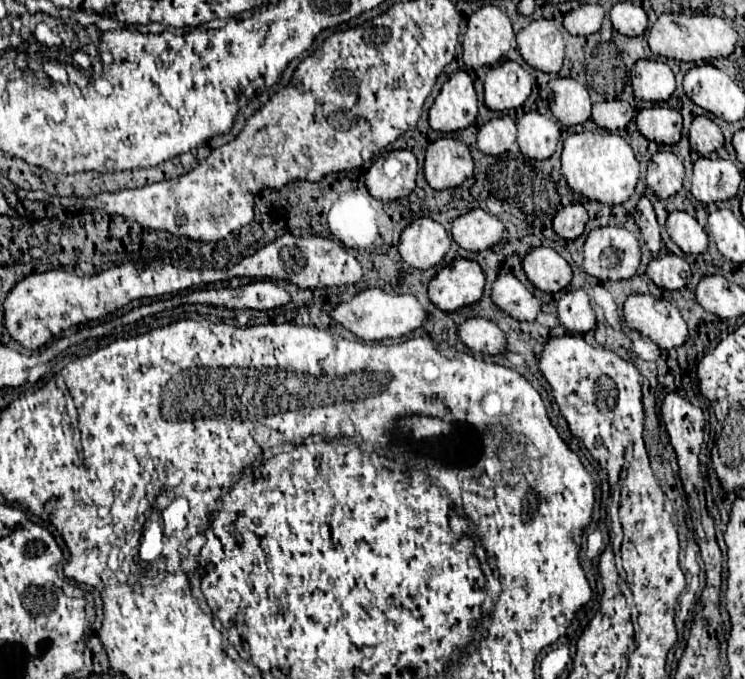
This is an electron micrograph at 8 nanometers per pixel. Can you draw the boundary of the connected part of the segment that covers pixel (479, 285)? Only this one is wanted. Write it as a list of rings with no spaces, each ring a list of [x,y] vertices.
[[[455,259],[429,283],[429,299],[447,313],[473,305],[483,297],[485,273],[477,261]]]

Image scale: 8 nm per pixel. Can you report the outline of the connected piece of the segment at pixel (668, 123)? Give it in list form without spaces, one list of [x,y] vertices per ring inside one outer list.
[[[669,107],[641,109],[637,115],[637,129],[649,141],[661,145],[675,145],[681,139],[683,117],[679,111]]]

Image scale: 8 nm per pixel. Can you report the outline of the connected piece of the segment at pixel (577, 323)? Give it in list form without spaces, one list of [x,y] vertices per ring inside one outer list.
[[[583,289],[567,291],[557,303],[557,315],[565,329],[575,333],[587,333],[595,329],[595,313],[589,303],[589,295]]]

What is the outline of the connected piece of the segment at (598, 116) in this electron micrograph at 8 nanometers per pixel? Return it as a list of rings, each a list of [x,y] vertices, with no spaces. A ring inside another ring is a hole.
[[[603,101],[593,105],[591,119],[607,129],[607,131],[619,131],[629,125],[633,119],[633,107],[627,101]]]

